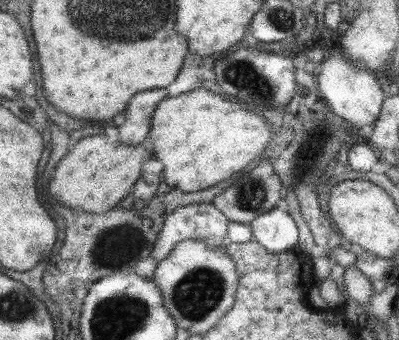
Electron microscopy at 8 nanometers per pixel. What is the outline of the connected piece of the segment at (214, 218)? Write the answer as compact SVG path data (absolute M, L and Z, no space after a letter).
M195 202L175 208L168 216L165 216L160 234L157 236L157 240L153 242L150 257L156 262L162 261L173 253L174 246L178 242L185 240L200 240L204 245L218 248L220 240L226 234L226 224L228 224L226 215L223 215L212 202Z

